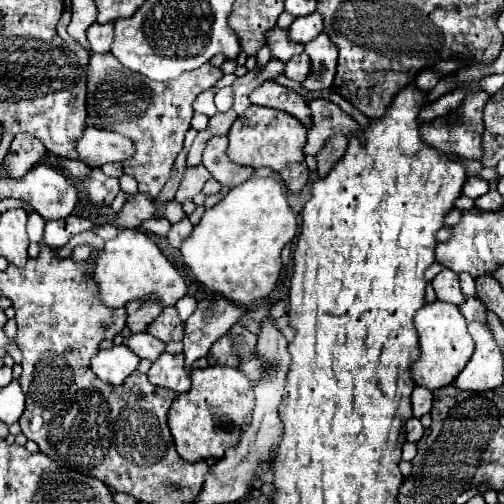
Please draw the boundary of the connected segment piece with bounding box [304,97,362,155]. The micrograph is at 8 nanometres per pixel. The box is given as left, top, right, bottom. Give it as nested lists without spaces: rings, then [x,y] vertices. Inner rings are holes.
[[[318,97],[308,103],[312,111],[312,125],[308,127],[308,141],[304,145],[304,155],[316,155],[318,149],[322,149],[326,137],[334,133],[350,133],[350,131],[362,131],[362,127],[352,121],[344,111],[340,111],[338,105]]]

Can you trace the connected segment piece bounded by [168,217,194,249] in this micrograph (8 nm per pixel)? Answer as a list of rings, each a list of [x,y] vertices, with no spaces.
[[[188,217],[184,219],[184,221],[180,221],[180,223],[174,223],[172,225],[172,229],[170,229],[170,233],[168,233],[168,243],[172,245],[172,247],[176,247],[176,249],[180,249],[182,247],[182,243],[192,235],[192,223],[188,221]]]

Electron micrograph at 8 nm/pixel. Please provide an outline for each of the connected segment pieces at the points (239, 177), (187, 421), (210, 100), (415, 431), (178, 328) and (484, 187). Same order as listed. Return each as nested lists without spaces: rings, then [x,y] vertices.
[[[212,135],[206,143],[206,149],[202,155],[202,165],[208,169],[208,173],[216,181],[220,181],[226,187],[234,187],[234,185],[240,185],[242,181],[246,181],[254,173],[254,169],[232,163],[226,155],[226,149],[228,149],[228,137]]]
[[[226,367],[192,369],[190,379],[192,389],[188,393],[180,393],[168,411],[168,427],[172,431],[176,451],[188,463],[210,457],[220,459],[228,447],[236,447],[242,439],[242,429],[250,415],[250,405],[254,403],[254,393],[250,393],[252,381],[240,369]]]
[[[208,89],[204,93],[200,93],[200,97],[194,101],[194,109],[198,113],[204,113],[208,117],[212,117],[216,113],[216,107],[214,107],[214,93],[216,89]]]
[[[412,417],[412,419],[406,423],[406,439],[412,441],[412,443],[416,443],[416,441],[422,439],[422,433],[424,433],[424,427],[422,427],[420,419],[418,419],[418,417]]]
[[[164,307],[162,313],[156,317],[156,321],[152,321],[152,325],[148,325],[148,333],[164,343],[180,341],[182,329],[184,329],[184,323],[180,321],[176,307]]]
[[[468,177],[466,179],[466,185],[464,185],[464,195],[470,197],[470,199],[478,199],[482,197],[484,193],[488,191],[488,181],[480,179],[480,177]]]

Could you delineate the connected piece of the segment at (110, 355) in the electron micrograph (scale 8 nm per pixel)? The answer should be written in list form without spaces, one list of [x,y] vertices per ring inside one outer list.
[[[114,345],[110,349],[100,349],[92,357],[92,371],[112,385],[120,385],[140,363],[140,357],[136,357],[126,345]]]

